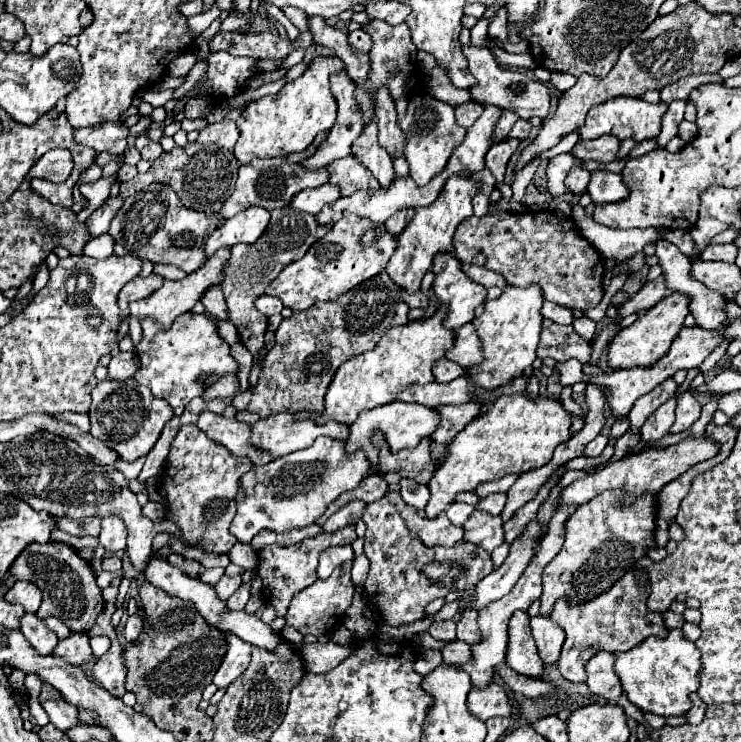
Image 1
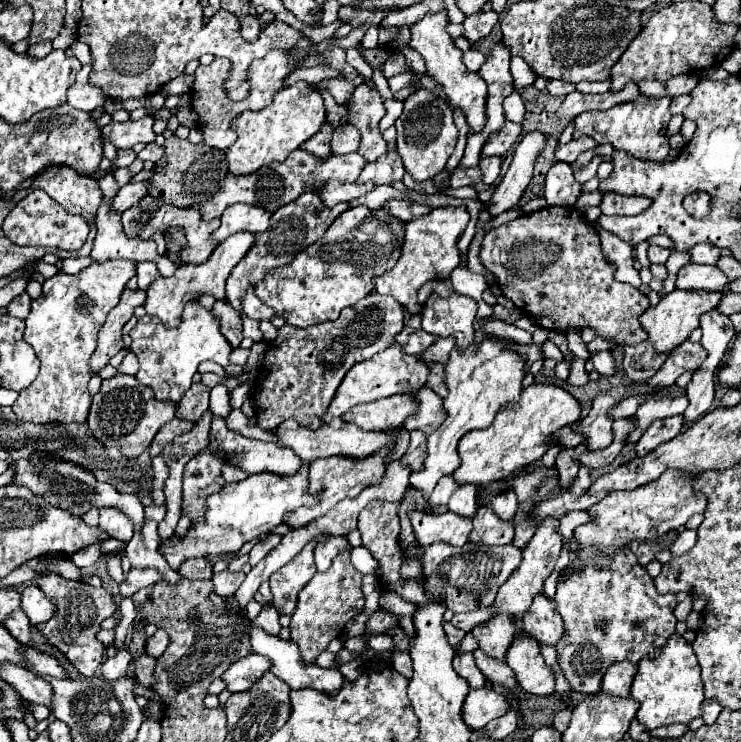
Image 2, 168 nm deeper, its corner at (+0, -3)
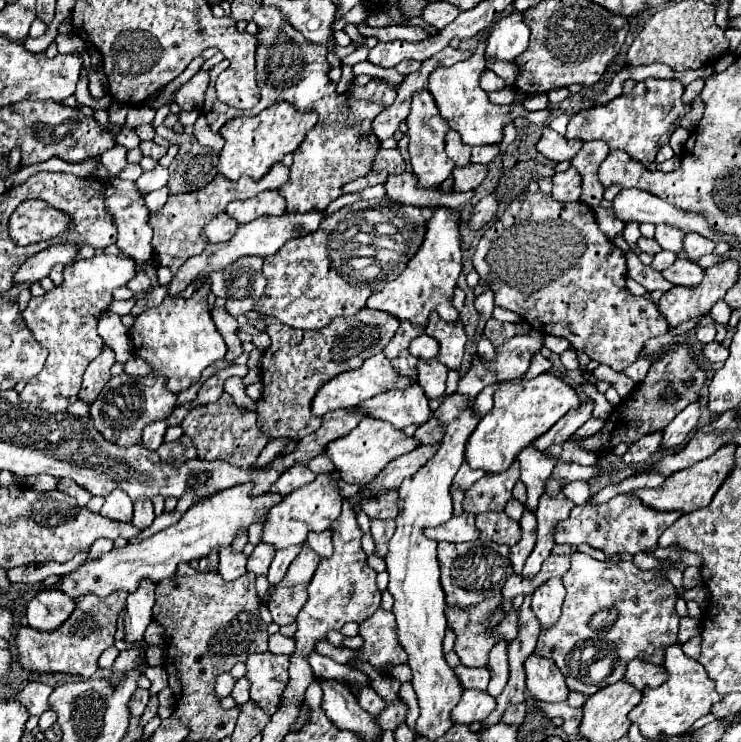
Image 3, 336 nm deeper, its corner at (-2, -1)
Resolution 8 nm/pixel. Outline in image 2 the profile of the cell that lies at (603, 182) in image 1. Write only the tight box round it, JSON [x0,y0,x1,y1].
[600,192,650,216]

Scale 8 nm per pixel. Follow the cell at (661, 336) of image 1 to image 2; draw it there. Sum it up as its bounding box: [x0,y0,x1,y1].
[640,290,724,354]

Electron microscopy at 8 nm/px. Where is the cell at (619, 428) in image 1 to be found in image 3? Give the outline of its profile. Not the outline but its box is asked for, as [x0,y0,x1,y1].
[524,490,576,578]

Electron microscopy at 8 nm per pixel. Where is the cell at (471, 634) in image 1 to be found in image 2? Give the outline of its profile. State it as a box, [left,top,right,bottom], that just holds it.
[472,616,516,660]

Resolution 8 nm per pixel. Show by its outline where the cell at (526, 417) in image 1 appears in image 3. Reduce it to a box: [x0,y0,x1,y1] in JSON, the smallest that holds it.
[466,374,580,472]

